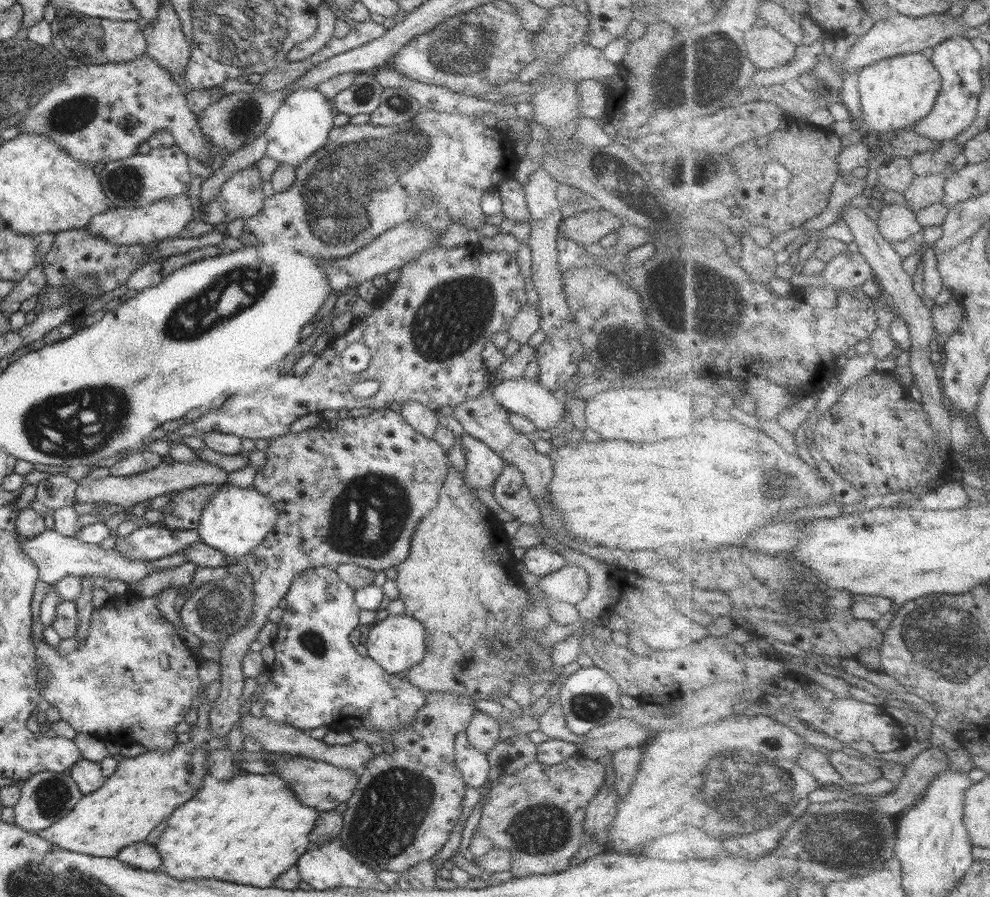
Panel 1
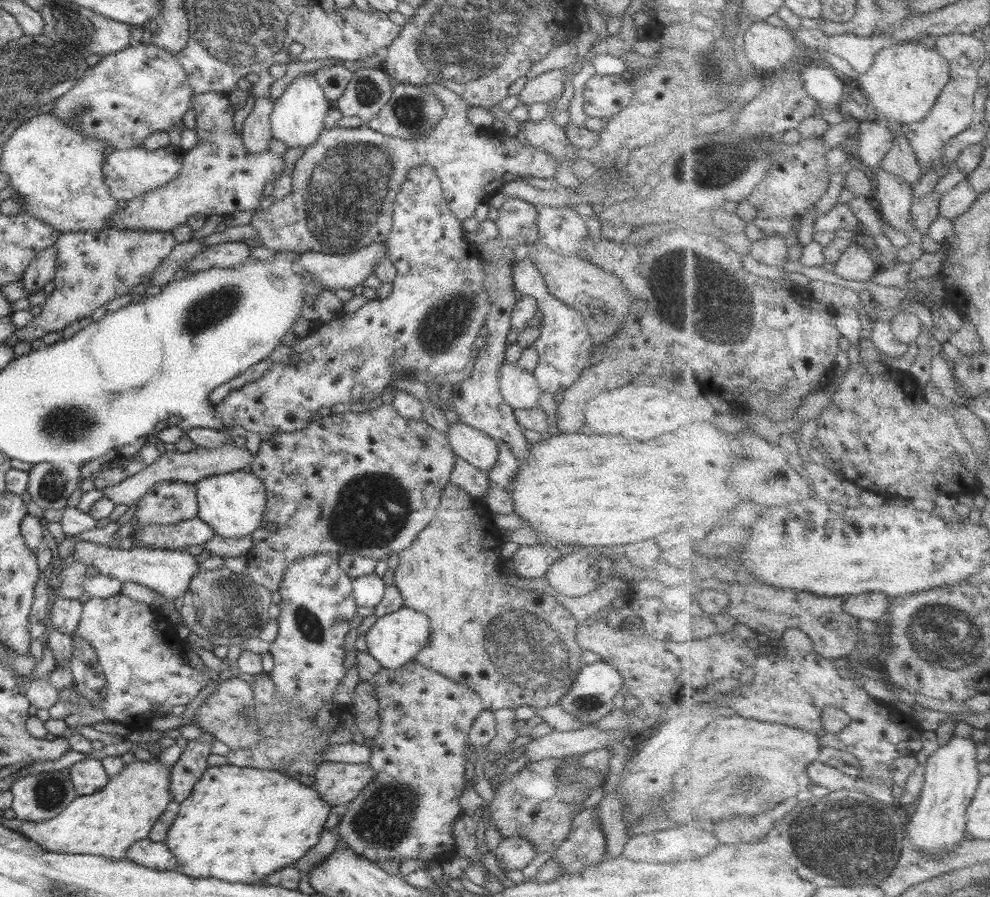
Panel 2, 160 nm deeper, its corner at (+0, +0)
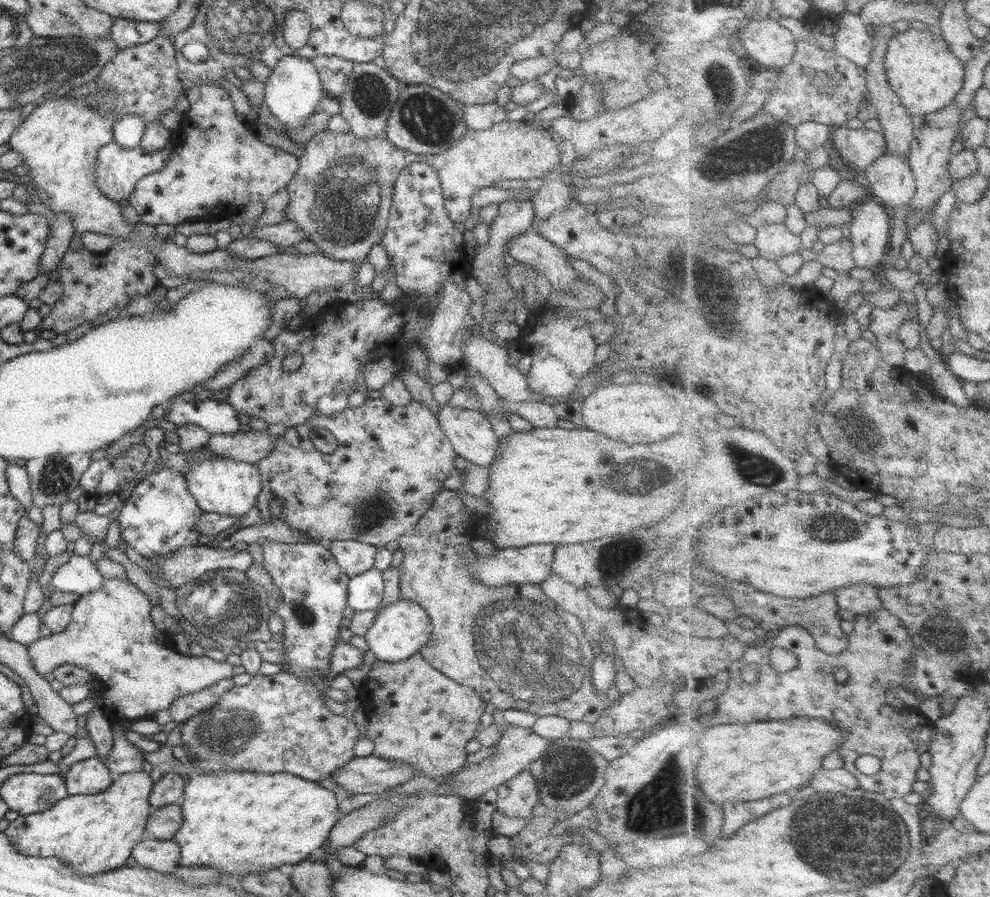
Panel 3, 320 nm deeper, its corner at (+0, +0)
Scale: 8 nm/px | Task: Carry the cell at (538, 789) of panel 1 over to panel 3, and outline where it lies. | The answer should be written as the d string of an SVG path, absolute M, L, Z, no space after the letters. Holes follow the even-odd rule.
M526 769L514 778L501 784L496 790L498 800L495 806L500 813L510 818L524 818L530 822L532 808L540 802L540 793L536 788L537 779Z

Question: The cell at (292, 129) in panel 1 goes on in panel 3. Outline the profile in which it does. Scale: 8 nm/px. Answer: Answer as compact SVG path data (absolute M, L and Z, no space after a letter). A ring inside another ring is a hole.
M286 55L280 57L280 60L278 60L276 66L271 70L270 76L264 83L263 102L268 105L275 118L278 118L284 126L287 124L290 128L304 125L307 118L317 109L318 103L326 96L315 64L310 59L301 56Z

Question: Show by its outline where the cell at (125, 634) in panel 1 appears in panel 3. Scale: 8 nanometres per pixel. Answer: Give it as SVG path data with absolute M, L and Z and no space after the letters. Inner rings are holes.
M106 577L97 591L81 595L73 605L70 624L59 633L45 633L37 641L27 645L28 655L34 671L44 677L63 665L75 665L96 676L105 683L104 709L108 716L113 715L118 720L143 721L152 720L158 711L167 710L174 700L180 696L188 696L200 692L212 684L232 680L233 666L228 662L216 662L208 656L185 656L166 648L158 630L151 619L151 601L149 596L140 591L130 580L120 577Z

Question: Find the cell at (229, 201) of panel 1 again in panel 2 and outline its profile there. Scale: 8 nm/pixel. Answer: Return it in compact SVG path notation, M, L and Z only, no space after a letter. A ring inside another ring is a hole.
M205 92L193 93L191 108L196 111L196 145L185 151L182 168L174 180L168 184L146 192L142 198L128 201L128 206L118 210L110 219L108 227L116 230L144 230L144 232L171 232L174 228L186 224L188 218L195 214L207 217L219 215L228 217L234 212L257 210L260 208L264 187L274 183L280 174L284 173L285 160L283 156L265 150L261 153L251 153L244 144L243 137L234 129L234 110L227 93Z

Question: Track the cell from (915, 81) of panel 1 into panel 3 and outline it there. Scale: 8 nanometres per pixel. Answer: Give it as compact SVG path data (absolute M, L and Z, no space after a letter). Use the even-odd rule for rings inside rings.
M912 30L896 35L887 54L887 73L892 86L909 108L912 116L940 112L957 100L964 88L965 62L955 53L942 30Z

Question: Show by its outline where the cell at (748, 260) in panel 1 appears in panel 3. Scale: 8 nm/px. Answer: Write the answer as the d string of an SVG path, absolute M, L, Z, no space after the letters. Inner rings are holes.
M768 224L759 230L756 245L762 257L774 262L799 254L805 249L801 236L794 234L786 224Z

